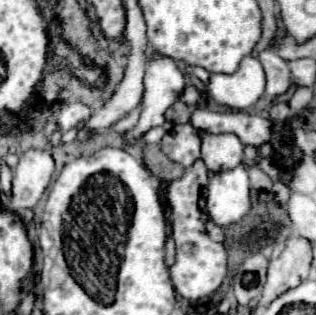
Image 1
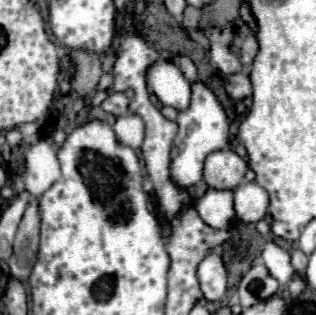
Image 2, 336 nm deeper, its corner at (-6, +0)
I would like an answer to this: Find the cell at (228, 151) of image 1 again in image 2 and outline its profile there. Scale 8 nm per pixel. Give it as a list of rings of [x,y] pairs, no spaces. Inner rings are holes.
[[[220,149],[208,155],[204,163],[204,181],[214,189],[236,189],[244,181],[248,163],[232,149]]]

